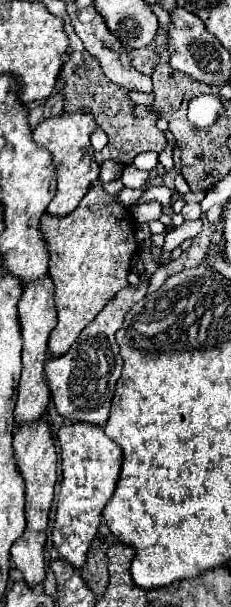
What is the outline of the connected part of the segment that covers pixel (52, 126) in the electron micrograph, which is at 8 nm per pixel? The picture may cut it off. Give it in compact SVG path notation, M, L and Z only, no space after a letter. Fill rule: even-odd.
M71 113L71 115L57 115L57 117L49 117L45 119L35 131L33 131L33 139L39 147L51 151L51 163L57 171L57 193L53 197L53 201L47 207L47 213L63 217L67 213L71 213L79 201L85 197L85 193L89 191L91 183L97 179L99 175L99 165L93 161L93 153L95 149L91 147L91 133L97 129L97 121L93 115L89 113Z

